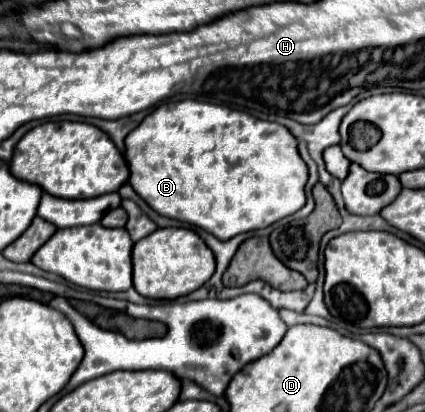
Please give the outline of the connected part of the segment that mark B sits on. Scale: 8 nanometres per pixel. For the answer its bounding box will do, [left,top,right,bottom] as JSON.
[126,100,308,240]

